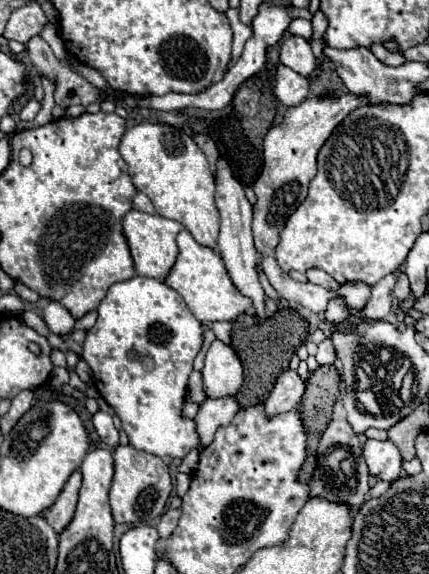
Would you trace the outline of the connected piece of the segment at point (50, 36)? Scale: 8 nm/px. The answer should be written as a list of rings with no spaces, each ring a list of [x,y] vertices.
[[[47,24],[45,30],[41,32],[41,38],[43,38],[51,48],[53,48],[55,56],[57,56],[61,62],[65,62],[65,56],[67,56],[67,54],[65,54],[65,46],[63,46],[63,40],[61,40],[57,28],[51,26],[51,24]]]

